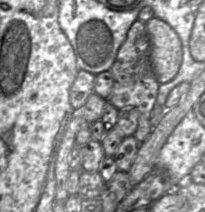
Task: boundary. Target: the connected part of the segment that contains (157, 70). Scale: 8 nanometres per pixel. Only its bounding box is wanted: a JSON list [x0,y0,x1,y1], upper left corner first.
[145,16,183,84]

